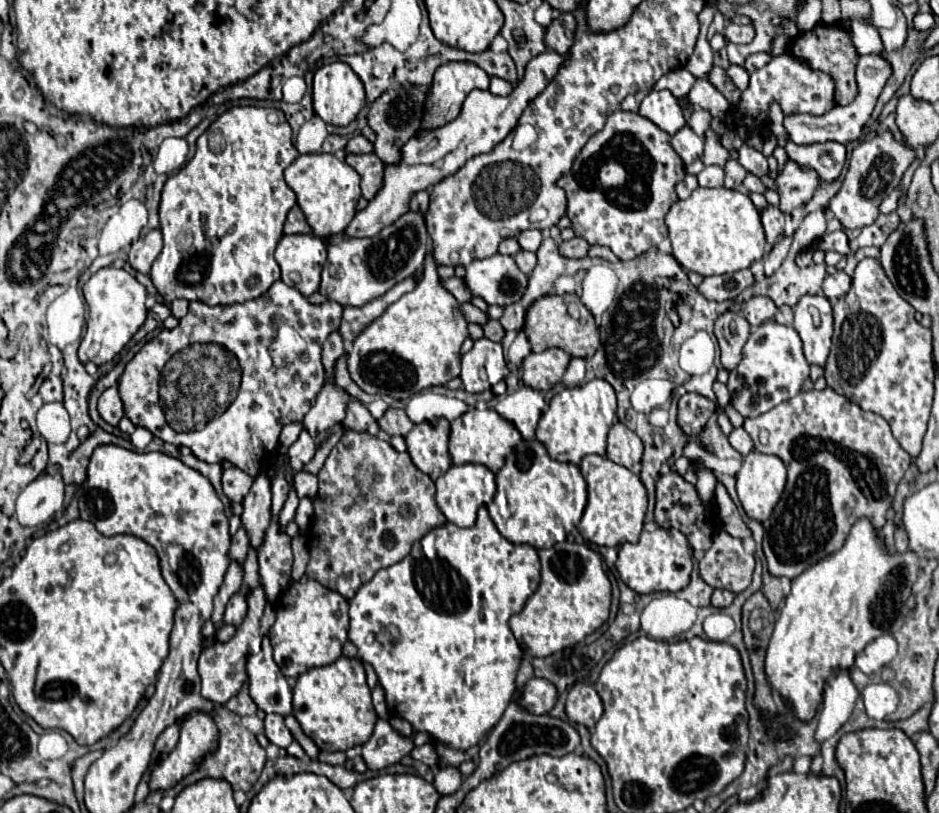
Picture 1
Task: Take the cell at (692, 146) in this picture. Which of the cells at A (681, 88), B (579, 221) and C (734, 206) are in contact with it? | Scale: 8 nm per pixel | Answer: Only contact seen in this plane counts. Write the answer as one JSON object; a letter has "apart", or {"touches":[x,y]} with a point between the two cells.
{"A":"apart","B":{"touches":[676,151]},"C":"apart"}

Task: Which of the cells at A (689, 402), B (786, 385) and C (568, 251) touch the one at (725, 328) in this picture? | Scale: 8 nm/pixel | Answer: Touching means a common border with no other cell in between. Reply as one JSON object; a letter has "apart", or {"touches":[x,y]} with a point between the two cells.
{"A":"apart","B":{"touches":[742,350]},"C":"apart"}

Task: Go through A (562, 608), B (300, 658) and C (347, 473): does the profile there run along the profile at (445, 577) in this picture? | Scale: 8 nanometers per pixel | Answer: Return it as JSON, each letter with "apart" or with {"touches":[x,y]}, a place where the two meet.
{"A":{"touches":[523,607]},"B":{"touches":[349,619]},"C":{"touches":[397,561]}}

